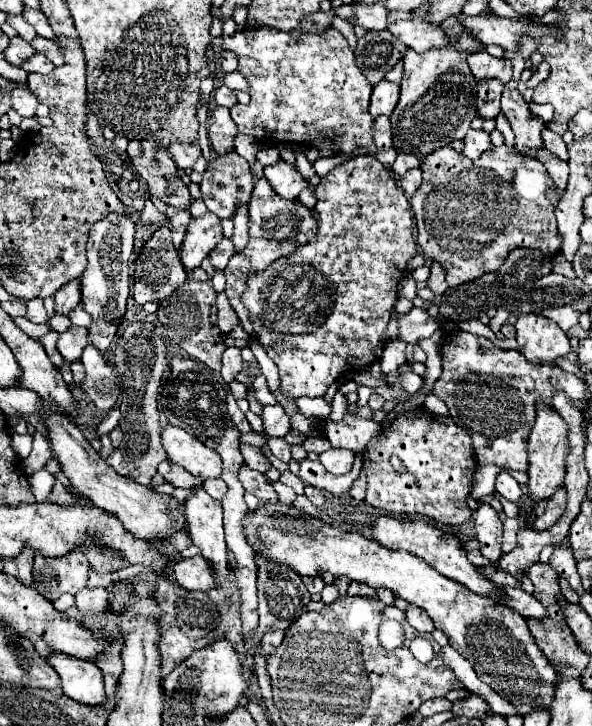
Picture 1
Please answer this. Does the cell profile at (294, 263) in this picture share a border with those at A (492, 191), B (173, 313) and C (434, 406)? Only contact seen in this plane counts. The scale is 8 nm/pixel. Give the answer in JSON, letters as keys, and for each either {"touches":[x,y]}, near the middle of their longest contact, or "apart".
{"A":{"touches":[411,209]},"B":"apart","C":"apart"}

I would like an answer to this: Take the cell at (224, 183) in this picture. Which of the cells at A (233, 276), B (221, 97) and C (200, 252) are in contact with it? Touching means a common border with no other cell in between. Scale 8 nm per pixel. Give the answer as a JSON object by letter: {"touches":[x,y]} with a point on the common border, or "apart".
{"A":{"touches":[251,192]},"B":"apart","C":{"touches":[215,214]}}

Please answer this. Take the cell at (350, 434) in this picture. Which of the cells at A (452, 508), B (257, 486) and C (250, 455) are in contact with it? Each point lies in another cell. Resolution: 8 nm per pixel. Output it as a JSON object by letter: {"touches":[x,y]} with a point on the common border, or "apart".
{"A":{"touches":[371,439]},"B":"apart","C":"apart"}

